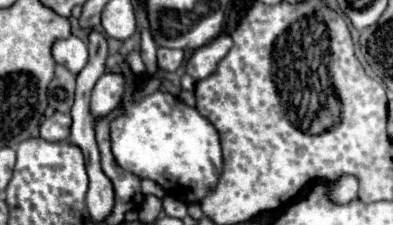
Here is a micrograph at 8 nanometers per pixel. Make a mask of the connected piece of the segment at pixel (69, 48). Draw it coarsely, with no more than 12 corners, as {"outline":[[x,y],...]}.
{"outline":[[70,36],[52,46],[52,56],[78,74],[88,62],[88,46]]}

